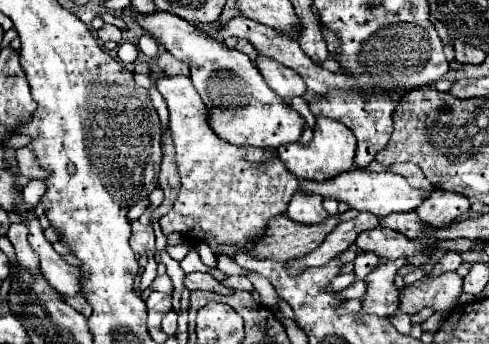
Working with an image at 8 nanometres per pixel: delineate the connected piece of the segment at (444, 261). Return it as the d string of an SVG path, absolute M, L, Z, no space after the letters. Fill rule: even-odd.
M447 252L437 264L435 264L435 268L431 270L431 276L439 276L441 272L453 272L453 270L457 270L459 266L461 266L461 254L457 254L457 252Z

